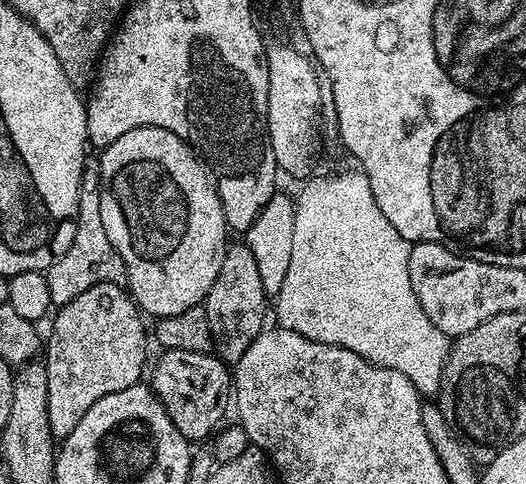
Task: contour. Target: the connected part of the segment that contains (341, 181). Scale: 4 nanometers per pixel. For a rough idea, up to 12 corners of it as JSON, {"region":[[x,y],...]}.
{"region":[[364,173],[306,180],[276,324],[440,394],[451,339]]}

